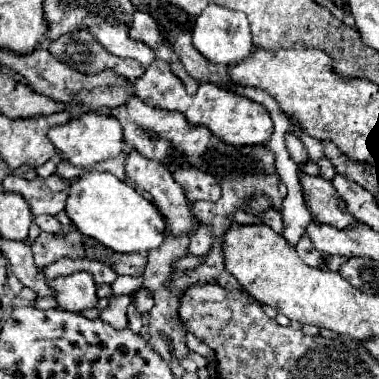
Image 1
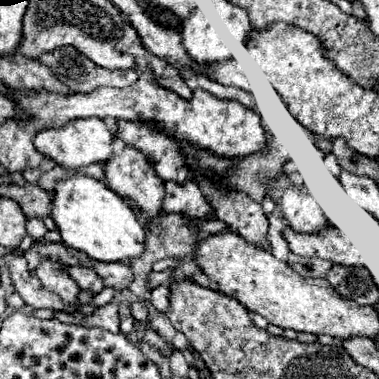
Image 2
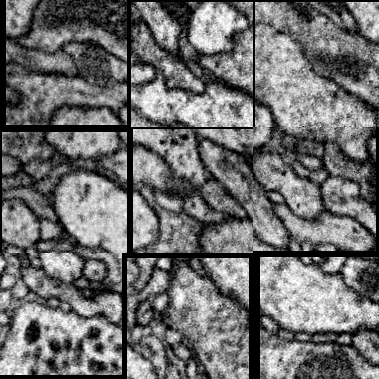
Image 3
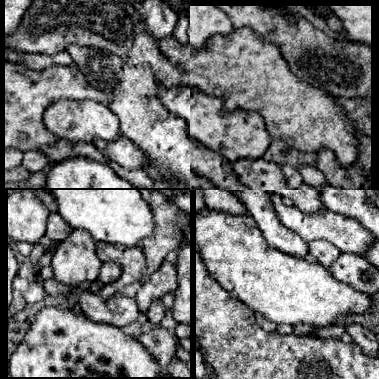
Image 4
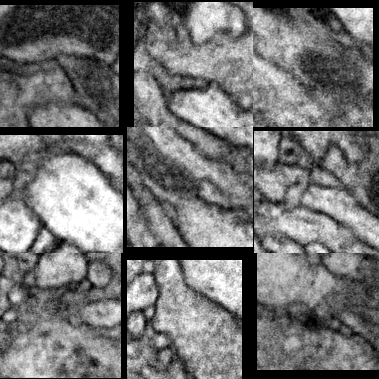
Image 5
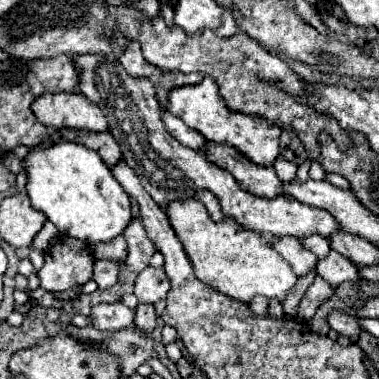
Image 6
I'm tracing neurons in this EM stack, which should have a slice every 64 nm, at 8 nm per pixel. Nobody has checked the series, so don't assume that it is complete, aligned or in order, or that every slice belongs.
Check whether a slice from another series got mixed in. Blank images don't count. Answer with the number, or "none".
none

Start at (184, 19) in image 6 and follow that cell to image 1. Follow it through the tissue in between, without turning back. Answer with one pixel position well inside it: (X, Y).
(224, 37)

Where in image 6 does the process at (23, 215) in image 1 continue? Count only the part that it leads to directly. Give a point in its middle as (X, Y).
(16, 221)

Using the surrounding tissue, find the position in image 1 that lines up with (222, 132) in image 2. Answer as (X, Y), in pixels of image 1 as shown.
(232, 125)

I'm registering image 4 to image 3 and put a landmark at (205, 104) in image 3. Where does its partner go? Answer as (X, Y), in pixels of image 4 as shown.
(192, 108)

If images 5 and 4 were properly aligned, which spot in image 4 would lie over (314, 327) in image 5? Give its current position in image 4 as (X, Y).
(317, 337)

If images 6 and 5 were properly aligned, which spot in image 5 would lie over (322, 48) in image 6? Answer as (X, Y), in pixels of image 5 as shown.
(316, 56)

